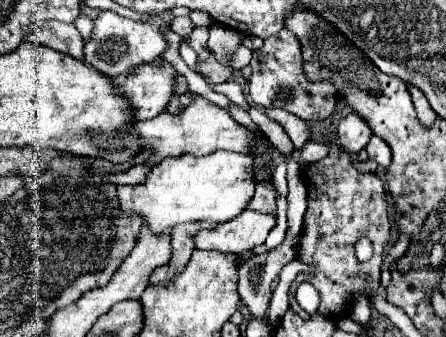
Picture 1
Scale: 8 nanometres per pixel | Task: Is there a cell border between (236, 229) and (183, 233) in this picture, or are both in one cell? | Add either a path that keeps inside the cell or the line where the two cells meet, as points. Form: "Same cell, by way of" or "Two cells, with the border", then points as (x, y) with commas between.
Two cells, with the border (195, 249), (194, 236), (201, 231), (215, 230), (216, 228), (220, 227), (221, 223)

